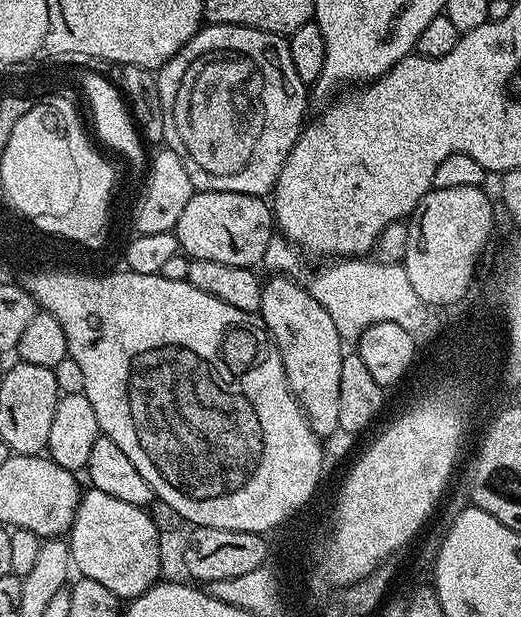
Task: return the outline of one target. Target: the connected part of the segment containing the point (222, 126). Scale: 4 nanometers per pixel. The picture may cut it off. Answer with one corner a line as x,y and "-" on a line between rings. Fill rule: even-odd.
207,24
200,27
195,37
188,42
177,54
173,54
173,58
169,58
169,62
158,69
157,79
159,82
159,93
161,94
161,106
163,107
163,139
166,147
173,150
173,154
177,154
177,158
181,158
181,163
185,166
185,171
191,179
192,189
200,192
236,192
237,194
249,194
250,196
266,197
268,193
274,189
277,178
281,174
281,166
285,166
285,158
289,158
289,154
293,150
293,146
297,142
297,138
303,133
305,127
305,119
303,115
307,112
307,92
309,96
308,85
301,82
301,77
297,74
297,69
293,66
293,54
289,54
289,39
286,35
277,32
266,32
265,30
257,30
249,26
241,26
240,24

